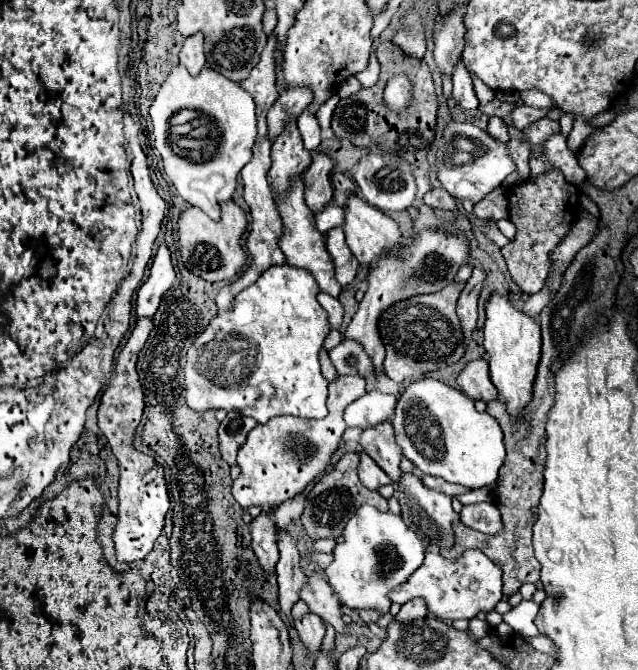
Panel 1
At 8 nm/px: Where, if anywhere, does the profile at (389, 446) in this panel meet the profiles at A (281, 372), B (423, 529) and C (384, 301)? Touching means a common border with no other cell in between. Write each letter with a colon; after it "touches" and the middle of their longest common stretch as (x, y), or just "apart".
A: apart
B: touches (399, 478)
C: apart

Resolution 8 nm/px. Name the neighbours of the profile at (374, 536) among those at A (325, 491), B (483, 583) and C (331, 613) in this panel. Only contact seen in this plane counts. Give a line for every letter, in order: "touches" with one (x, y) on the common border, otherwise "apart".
A: touches (357, 508)
B: touches (409, 577)
C: touches (331, 588)

